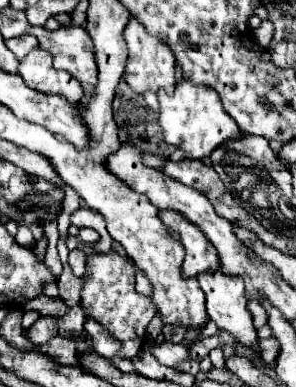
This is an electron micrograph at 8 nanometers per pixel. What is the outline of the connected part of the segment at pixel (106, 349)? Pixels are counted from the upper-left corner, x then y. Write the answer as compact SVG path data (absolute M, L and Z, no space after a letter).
M86 317L84 321L84 329L92 335L94 339L94 349L110 359L110 357L118 357L118 351L122 349L122 343L118 343L118 339L114 339L114 335L110 335L110 331L106 331L104 327L98 327L98 323L94 323L94 319Z

